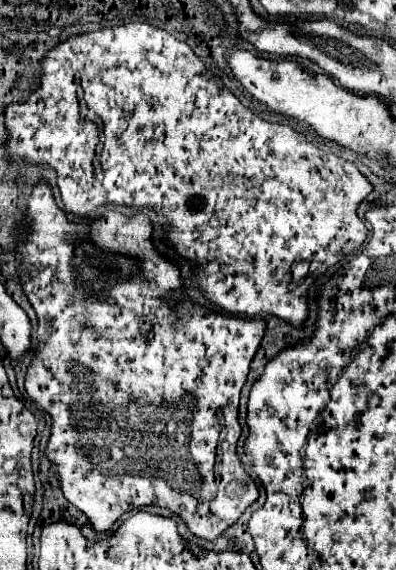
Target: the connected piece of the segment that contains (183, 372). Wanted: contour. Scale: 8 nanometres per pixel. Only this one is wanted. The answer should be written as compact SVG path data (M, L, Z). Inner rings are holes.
M39 183L35 189L33 189L33 195L27 203L27 219L29 219L29 227L31 227L31 235L25 243L25 247L21 247L19 251L25 255L25 261L23 261L23 291L27 295L27 299L43 299L39 301L41 309L45 309L45 315L51 315L51 329L49 333L45 335L45 339L39 341L39 347L37 347L37 357L33 359L29 371L27 371L27 379L25 379L25 389L27 389L27 395L37 401L53 419L53 429L51 429L51 439L47 443L47 457L57 465L57 475L59 475L59 481L61 481L61 489L63 489L63 495L65 499L75 505L77 509L81 509L87 519L91 521L93 529L95 531L107 531L111 529L111 525L123 515L123 513L129 513L133 509L141 509L141 507L149 507L149 505L155 505L155 507L165 507L173 513L177 513L189 527L189 531L201 539L217 539L227 527L231 527L241 515L243 511L253 505L259 497L259 491L257 491L257 485L255 481L241 469L235 467L235 443L239 439L239 433L241 433L241 427L237 423L237 409L239 409L239 393L241 393L241 387L247 379L247 373L249 373L249 363L261 343L261 337L263 337L263 331L265 331L265 323L263 321L247 321L247 319L239 319L239 317L225 317L221 313L215 313L215 311L207 311L203 307L193 307L189 301L185 303L171 303L167 305L165 301L161 299L139 299L139 287L149 287L153 289L155 287L155 271L169 271L169 261L161 259L159 253L155 251L153 247L153 241L151 241L151 233L153 233L153 227L151 227L151 221L145 217L145 215L123 215L119 211L103 211L99 221L91 223L91 225L73 225L67 221L65 213L55 205L53 201L53 195L51 195L51 189L47 187L47 183ZM77 237L89 237L91 241L95 241L95 245L99 245L101 249L109 249L113 253L125 253L125 255L135 255L143 261L141 269L143 273L137 277L137 279L129 279L129 281L123 281L123 283L115 283L115 287L109 291L107 297L101 297L101 299L93 299L93 297L87 297L85 291L75 283L75 277L73 277L73 271L71 271L71 255L73 255L73 239ZM169 407L177 407L177 415L173 415L173 411L169 411ZM161 427L167 427L167 439L165 443L151 443L149 439L161 439ZM159 467L163 467L165 475L159 475Z

